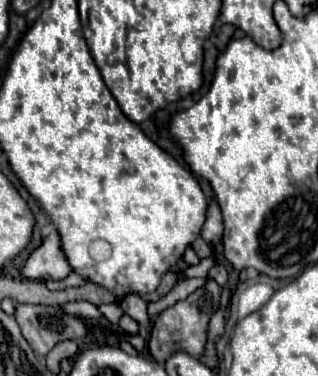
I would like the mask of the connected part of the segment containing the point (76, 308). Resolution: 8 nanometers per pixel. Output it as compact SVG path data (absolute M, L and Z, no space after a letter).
M67 302L63 304L63 312L67 312L69 316L79 316L79 318L85 318L85 320L101 320L101 312L97 310L95 304L91 302Z

